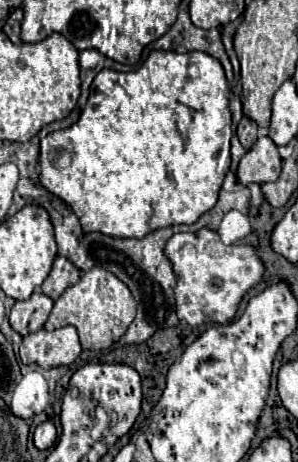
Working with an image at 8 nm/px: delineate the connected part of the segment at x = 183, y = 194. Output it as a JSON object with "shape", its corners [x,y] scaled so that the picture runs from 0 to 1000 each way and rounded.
{"shape":[[[507,110],[507,119],[487,128],[487,136],[440,158],[406,158],[406,154],[379,154],[379,149],[346,149],[339,158],[326,158],[326,167],[312,171],[312,197],[299,206],[299,219],[279,236],[279,245],[252,271],[205,279],[205,284],[178,284],[158,297],[138,301],[138,340],[131,340],[131,357],[138,357],[138,400],[191,422],[198,431],[211,431],[245,461],[265,470],[272,491],[285,504],[346,504],[366,513],[453,513],[453,517],[480,517],[487,509],[500,509],[507,500],[547,496],[547,491],[574,491],[574,487],[641,487],[654,483],[688,457],[701,457],[721,439],[728,439],[728,422],[735,409],[748,400],[748,387],[768,370],[775,357],[775,299],[782,284],[775,277],[775,240],[768,240],[768,188],[762,188],[762,171],[755,171],[755,154],[742,145],[742,136],[674,110],[641,110],[641,115],[587,115],[587,110]]]}

